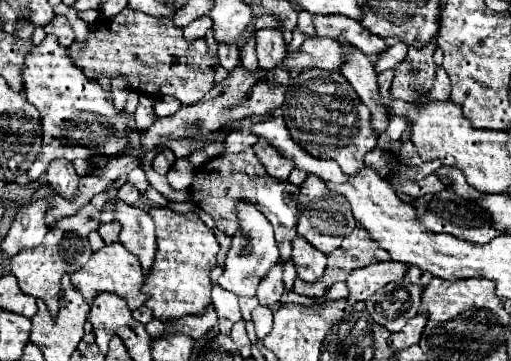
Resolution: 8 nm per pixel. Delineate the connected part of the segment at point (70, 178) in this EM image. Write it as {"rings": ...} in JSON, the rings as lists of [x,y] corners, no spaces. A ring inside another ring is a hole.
{"rings":[[[55,160],[47,168],[47,182],[61,198],[73,198],[77,194],[79,174],[73,170],[73,164],[67,160]]]}

